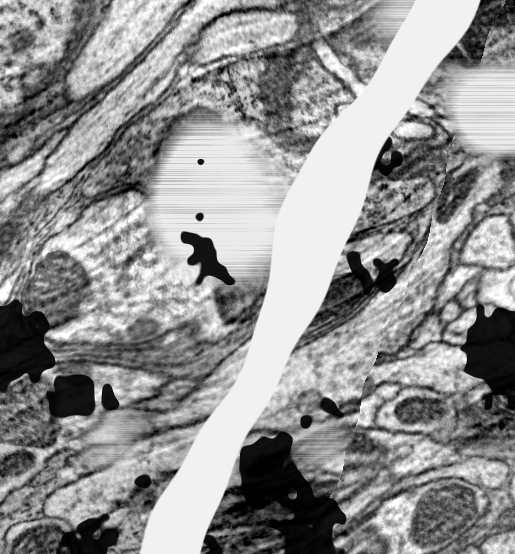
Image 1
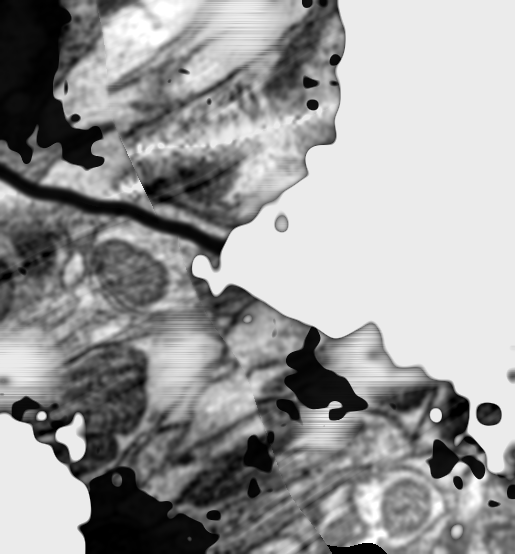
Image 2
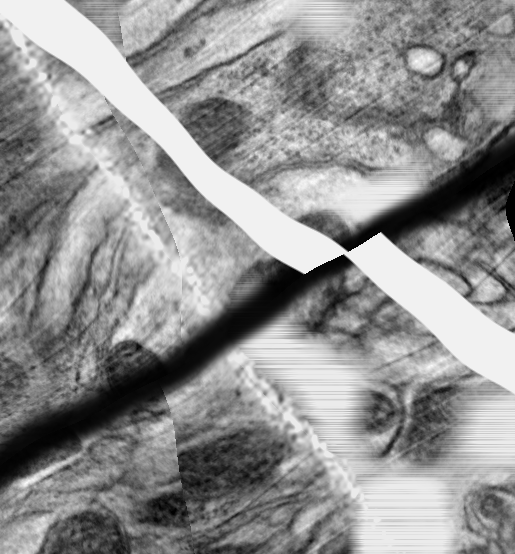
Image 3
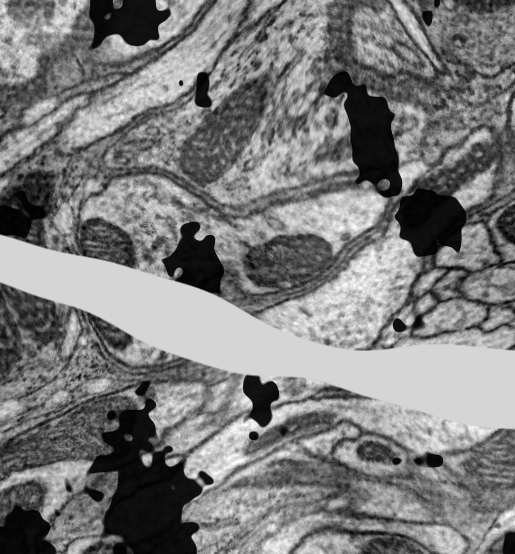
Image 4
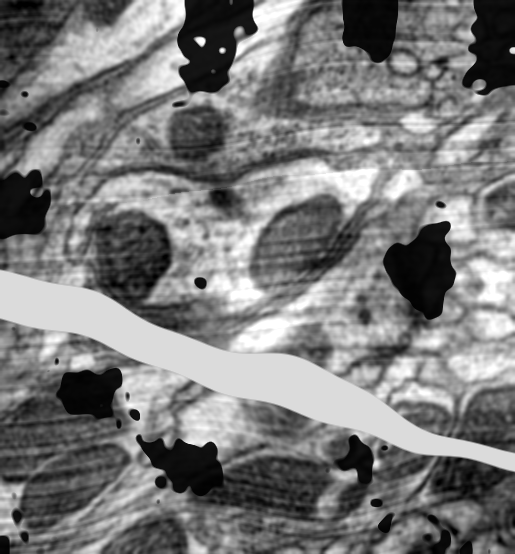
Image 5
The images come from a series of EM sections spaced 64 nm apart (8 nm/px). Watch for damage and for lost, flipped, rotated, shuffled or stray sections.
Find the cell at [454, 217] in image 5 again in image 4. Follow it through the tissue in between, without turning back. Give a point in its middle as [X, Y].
[468, 248]

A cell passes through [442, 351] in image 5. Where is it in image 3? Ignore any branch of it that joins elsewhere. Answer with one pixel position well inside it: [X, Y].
[338, 318]

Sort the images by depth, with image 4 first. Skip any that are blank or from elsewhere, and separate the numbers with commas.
4, 1, 2, 3, 5

